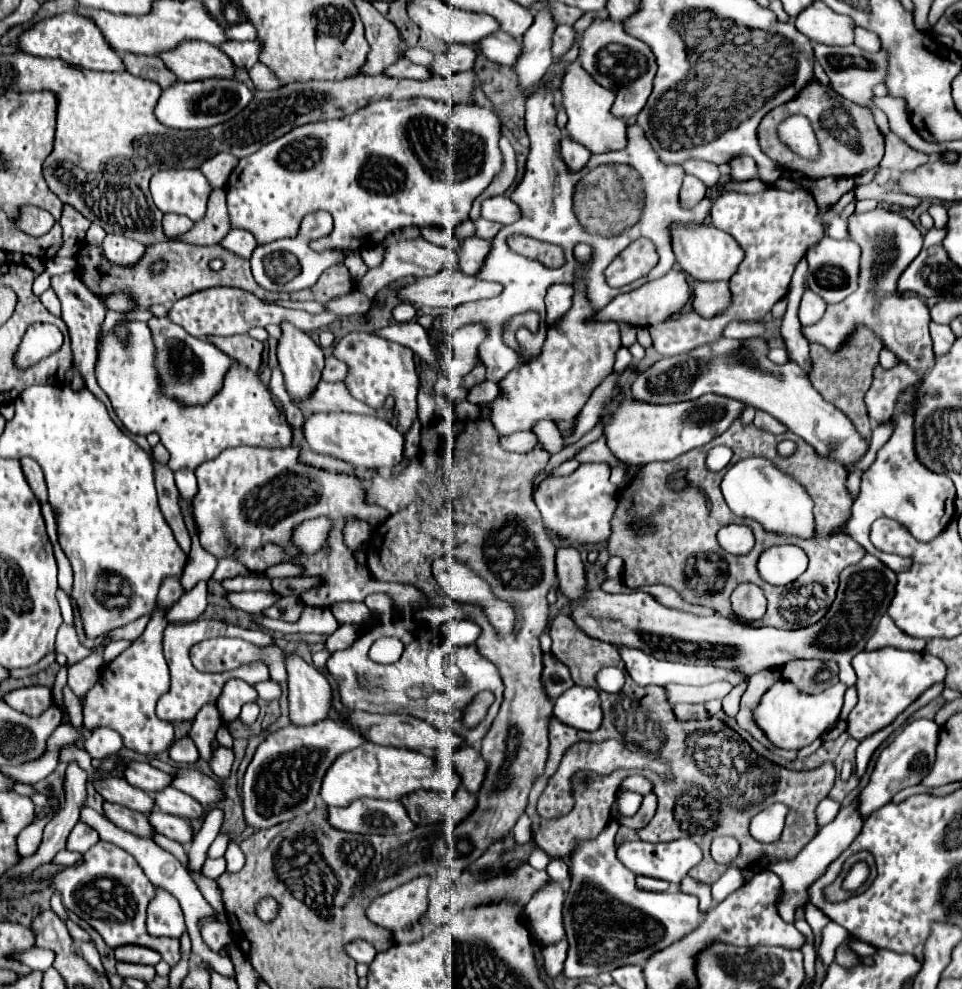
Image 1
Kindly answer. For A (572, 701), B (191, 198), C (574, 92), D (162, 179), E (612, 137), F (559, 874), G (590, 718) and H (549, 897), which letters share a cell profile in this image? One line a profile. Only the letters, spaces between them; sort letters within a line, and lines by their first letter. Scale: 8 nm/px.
A G
B D
C E
F
H

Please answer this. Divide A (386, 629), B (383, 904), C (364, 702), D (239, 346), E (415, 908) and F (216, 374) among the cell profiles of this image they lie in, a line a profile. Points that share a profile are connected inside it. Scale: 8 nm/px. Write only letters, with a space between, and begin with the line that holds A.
A C
B E
D
F

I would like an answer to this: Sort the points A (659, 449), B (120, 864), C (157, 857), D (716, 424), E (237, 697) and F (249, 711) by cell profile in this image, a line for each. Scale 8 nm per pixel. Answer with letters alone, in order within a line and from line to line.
A D
B
C
E
F

